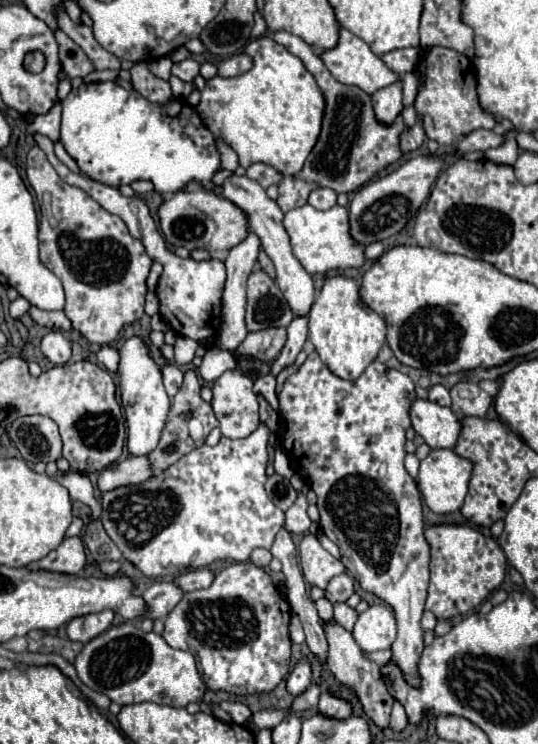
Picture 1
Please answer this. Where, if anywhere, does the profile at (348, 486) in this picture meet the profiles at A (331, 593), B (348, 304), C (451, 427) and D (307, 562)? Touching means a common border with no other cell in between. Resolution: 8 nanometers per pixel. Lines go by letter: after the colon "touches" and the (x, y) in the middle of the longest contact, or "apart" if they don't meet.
A: touches (350, 576)
B: touches (334, 372)
C: touches (409, 410)
D: touches (342, 564)

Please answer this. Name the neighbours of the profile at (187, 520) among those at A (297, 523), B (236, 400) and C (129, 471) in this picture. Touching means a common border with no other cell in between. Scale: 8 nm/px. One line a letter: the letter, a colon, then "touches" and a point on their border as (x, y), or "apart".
A: touches (284, 519)
B: touches (242, 437)
C: touches (127, 485)

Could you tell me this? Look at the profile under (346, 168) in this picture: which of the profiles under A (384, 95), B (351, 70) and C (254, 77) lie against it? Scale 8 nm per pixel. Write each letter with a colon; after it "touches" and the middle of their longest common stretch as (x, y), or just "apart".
A: touches (375, 116)
B: touches (339, 80)
C: touches (317, 87)

